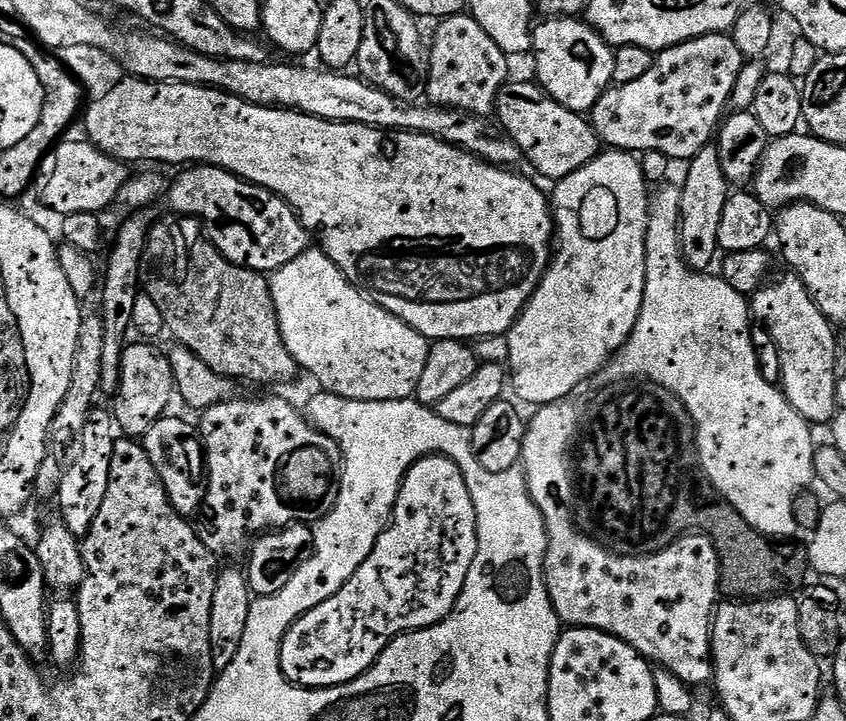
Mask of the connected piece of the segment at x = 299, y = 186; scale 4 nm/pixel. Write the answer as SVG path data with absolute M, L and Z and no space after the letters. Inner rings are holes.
M121 78L116 82L114 90L106 94L105 97L98 97L93 99L90 106L86 108L83 113L82 121L84 120L84 128L87 139L91 140L97 148L102 149L107 156L113 156L115 160L123 160L125 162L133 162L132 160L157 160L160 164L180 164L179 166L211 166L214 168L221 168L227 172L232 172L235 176L241 176L243 180L249 180L252 184L262 186L266 190L270 190L274 195L280 196L287 202L288 205L296 212L296 217L299 218L309 233L316 234L319 228L324 228L320 232L320 240L318 240L319 247L324 249L324 252L330 258L330 262L334 262L334 266L338 266L342 270L342 274L348 281L350 281L355 288L359 288L365 296L368 297L372 303L382 306L390 314L394 314L398 318L402 318L402 322L406 322L414 330L418 330L420 335L424 336L429 342L437 340L462 340L465 342L475 342L478 340L486 340L489 336L504 336L515 325L521 312L528 305L528 300L534 294L534 290L540 284L540 280L544 276L544 272L548 268L548 262L552 259L554 251L554 213L550 207L550 200L547 195L540 193L540 188L536 184L531 184L524 176L515 176L515 171L509 170L504 166L497 166L494 164L486 164L479 160L476 156L471 156L469 152L464 152L460 148L455 148L453 144L442 142L433 136L424 136L420 132L401 132L399 130L389 130L387 128L371 128L365 124L339 124L333 120L323 120L317 116L307 116L304 112L293 112L286 108L274 108L271 106L261 106L252 104L248 100L243 100L241 96L231 96L229 92L222 92L218 88L203 88L200 84L154 84L139 78Z

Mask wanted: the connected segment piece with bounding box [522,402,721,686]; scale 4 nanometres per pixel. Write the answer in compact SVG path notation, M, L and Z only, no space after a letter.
M561 402L548 404L544 407L537 407L530 416L530 423L527 425L524 434L524 455L522 457L522 471L528 483L528 496L538 506L538 510L544 519L546 534L548 535L548 549L544 559L544 581L550 602L558 614L561 625L574 628L596 628L600 632L608 632L620 640L626 641L630 647L639 652L645 660L653 665L659 666L663 671L674 674L681 682L689 686L696 684L708 684L713 679L712 674L712 614L716 611L720 591L720 559L718 558L714 546L705 536L699 534L689 534L676 540L670 547L661 549L653 554L641 554L639 556L621 556L619 552L606 549L592 539L587 531L580 532L578 525L572 521L572 484L574 488L574 468L568 465L568 447L573 444L578 436L578 429L582 424L582 416L576 413L576 408L571 402Z

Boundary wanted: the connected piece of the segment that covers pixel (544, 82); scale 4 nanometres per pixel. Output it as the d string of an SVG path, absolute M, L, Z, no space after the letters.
M571 16L541 19L532 29L531 55L536 56L535 83L571 112L591 113L604 92L613 87L616 53L583 19Z

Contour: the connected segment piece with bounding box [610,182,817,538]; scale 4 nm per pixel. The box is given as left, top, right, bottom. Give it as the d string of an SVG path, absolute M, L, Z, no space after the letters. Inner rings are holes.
M672 182L665 183L657 187L651 193L648 202L648 225L646 226L646 290L644 291L644 301L642 310L638 314L637 324L628 341L621 346L619 352L611 361L610 368L620 376L636 375L636 378L647 378L651 383L657 384L659 388L665 388L668 392L673 392L681 402L684 403L684 409L688 412L688 417L692 419L694 431L696 434L696 454L698 463L716 489L718 495L738 514L742 514L744 521L754 530L758 530L763 536L769 538L792 538L796 532L796 495L803 488L808 488L816 480L816 471L814 470L814 454L817 445L812 444L813 425L790 406L790 402L784 397L783 391L775 383L772 384L766 377L760 373L760 360L756 357L756 348L752 345L752 328L753 321L750 319L749 301L734 286L730 286L719 275L712 276L708 272L695 272L686 266L686 262L680 256L680 189Z

